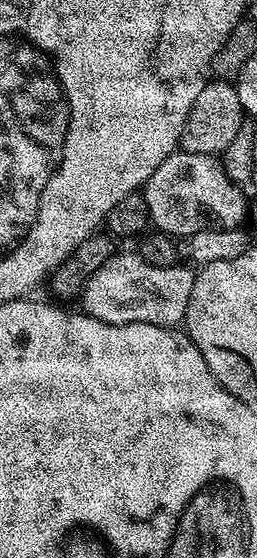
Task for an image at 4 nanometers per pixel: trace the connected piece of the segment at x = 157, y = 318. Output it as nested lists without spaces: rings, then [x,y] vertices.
[[[118,251],[85,280],[85,288],[79,294],[80,308],[89,316],[112,325],[151,323],[180,326],[185,319],[195,276],[192,268],[184,269],[182,265],[153,266],[141,257],[140,252]]]

